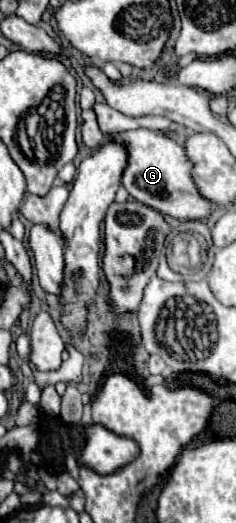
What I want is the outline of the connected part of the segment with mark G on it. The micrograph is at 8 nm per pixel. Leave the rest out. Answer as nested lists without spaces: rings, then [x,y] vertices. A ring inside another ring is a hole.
[[[94,109],[82,111],[80,117],[82,117],[82,141],[88,149],[100,149],[100,145],[104,145],[106,141],[116,141],[116,143],[126,145],[128,165],[122,173],[122,185],[126,187],[126,191],[132,197],[154,207],[156,211],[160,211],[164,215],[172,215],[180,221],[204,219],[212,213],[214,205],[210,201],[202,199],[198,189],[192,183],[192,177],[190,177],[192,163],[188,161],[182,145],[174,143],[172,139],[168,139],[162,133],[152,131],[152,129],[134,129],[134,131],[122,131],[122,133],[106,135],[98,127]]]

